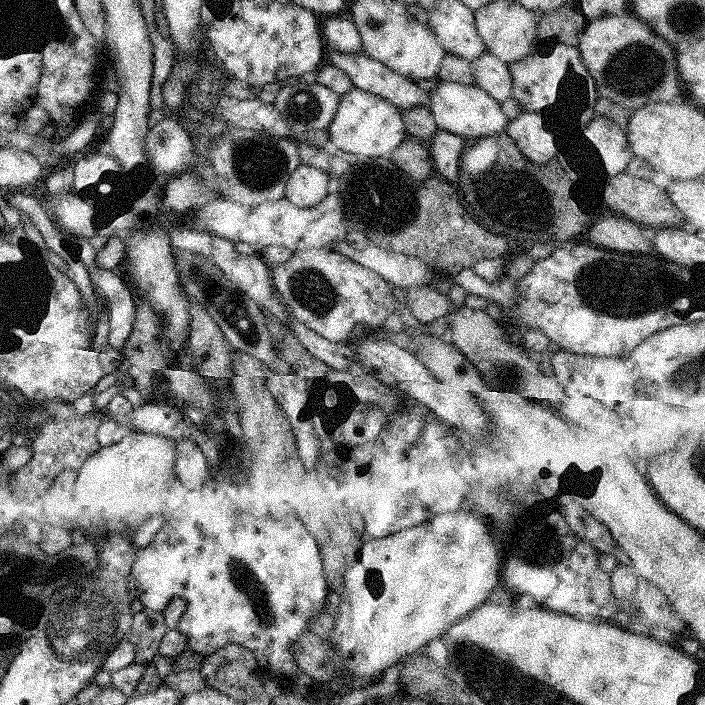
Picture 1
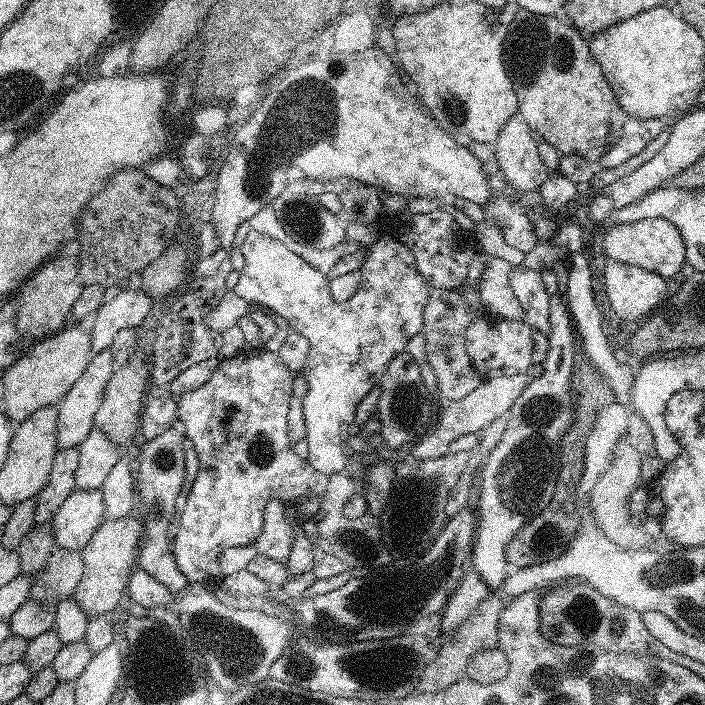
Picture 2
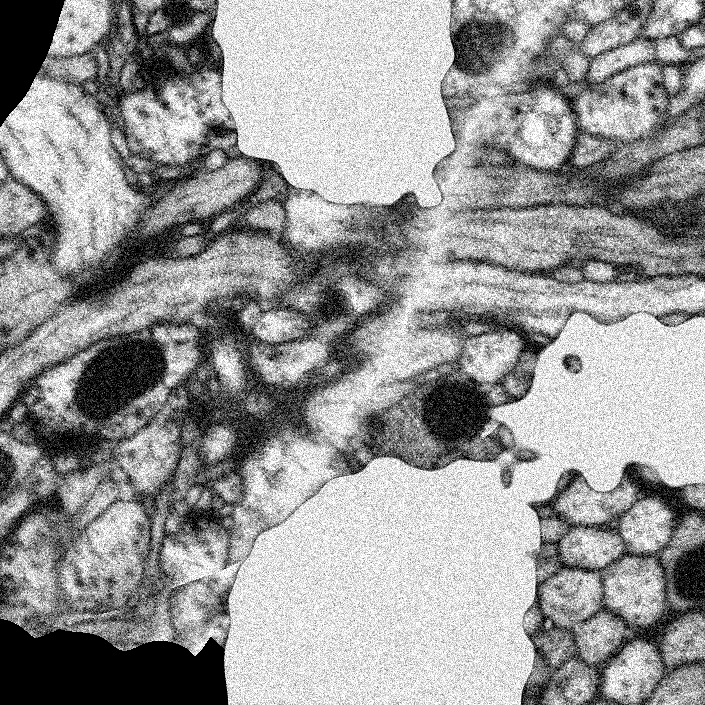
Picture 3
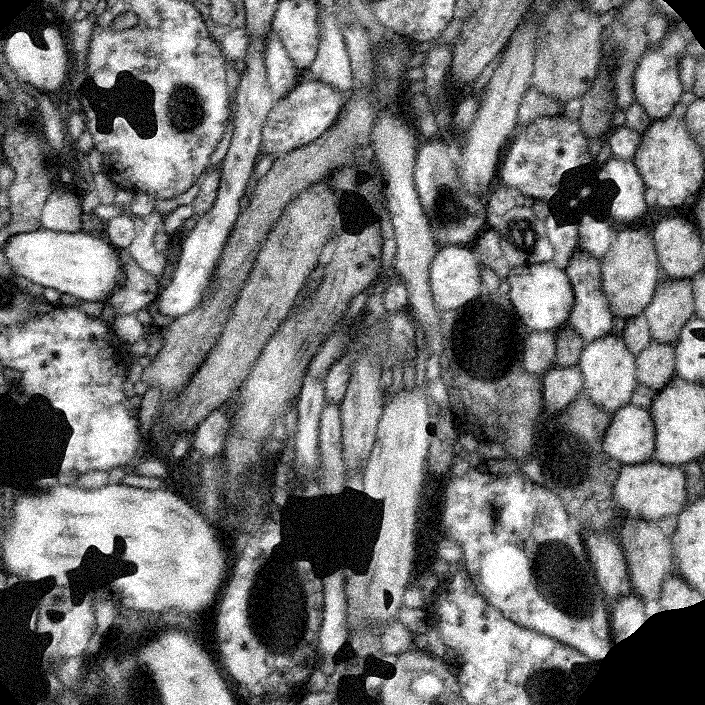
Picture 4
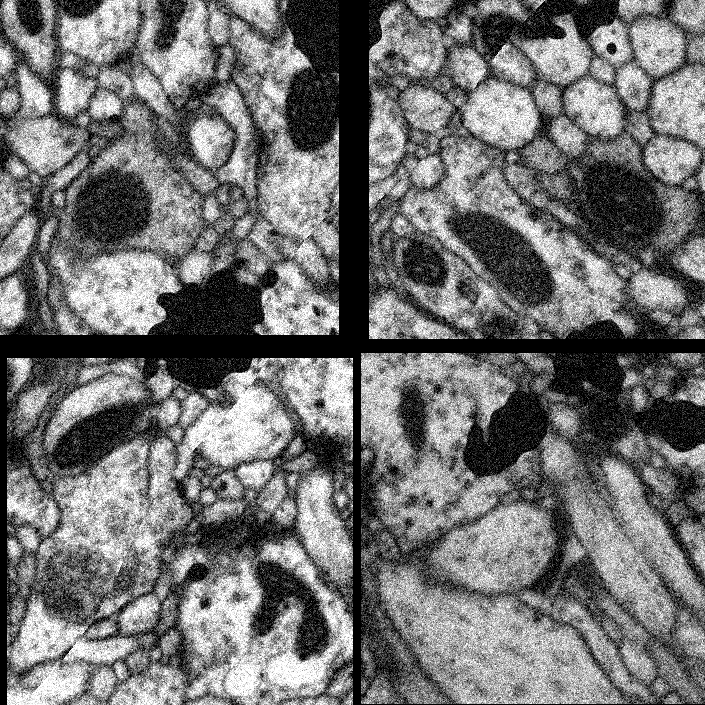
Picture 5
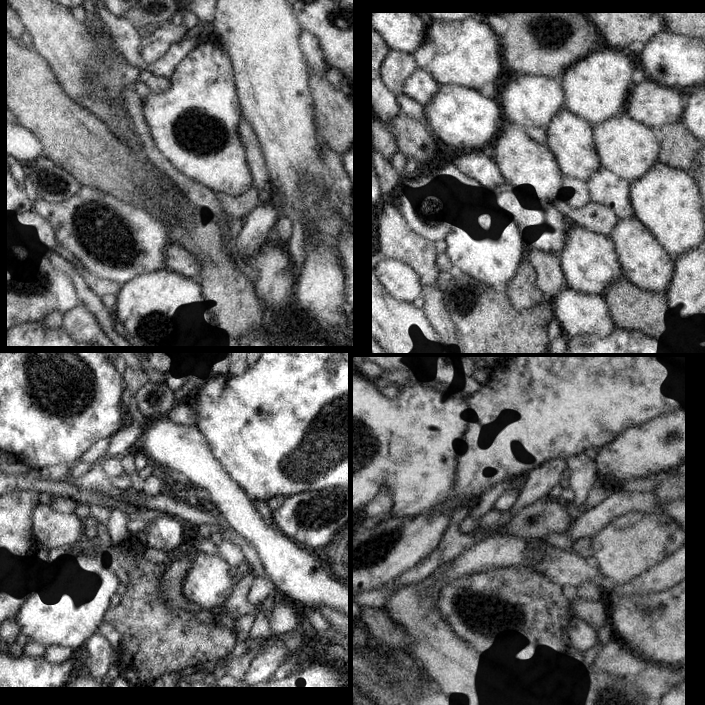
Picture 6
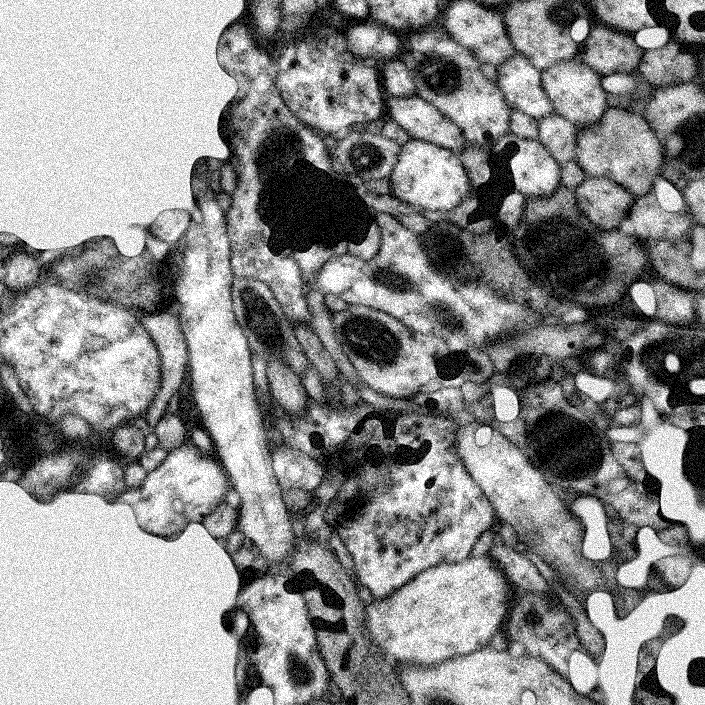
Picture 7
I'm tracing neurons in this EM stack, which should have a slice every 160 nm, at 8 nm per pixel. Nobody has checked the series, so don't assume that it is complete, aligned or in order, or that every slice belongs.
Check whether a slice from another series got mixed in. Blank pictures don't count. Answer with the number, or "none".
2

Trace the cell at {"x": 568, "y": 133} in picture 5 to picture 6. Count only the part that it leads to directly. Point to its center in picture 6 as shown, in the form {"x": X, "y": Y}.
{"x": 580, "y": 314}

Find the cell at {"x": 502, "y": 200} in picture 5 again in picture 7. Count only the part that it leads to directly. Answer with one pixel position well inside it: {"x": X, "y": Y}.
{"x": 401, "y": 280}

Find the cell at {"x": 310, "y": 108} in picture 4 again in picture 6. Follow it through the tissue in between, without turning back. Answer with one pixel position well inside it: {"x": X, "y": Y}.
{"x": 165, "y": 314}

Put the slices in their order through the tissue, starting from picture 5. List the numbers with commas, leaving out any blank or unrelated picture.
5, 7, 1, 4, 3, 6

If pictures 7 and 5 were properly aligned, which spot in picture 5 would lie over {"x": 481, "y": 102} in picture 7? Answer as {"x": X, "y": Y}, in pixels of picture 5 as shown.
{"x": 565, "y": 54}

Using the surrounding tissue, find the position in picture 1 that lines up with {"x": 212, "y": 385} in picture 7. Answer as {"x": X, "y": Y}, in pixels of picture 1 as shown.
{"x": 160, "y": 338}

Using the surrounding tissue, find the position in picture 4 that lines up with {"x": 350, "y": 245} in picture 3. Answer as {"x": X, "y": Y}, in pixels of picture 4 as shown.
{"x": 278, "y": 327}

